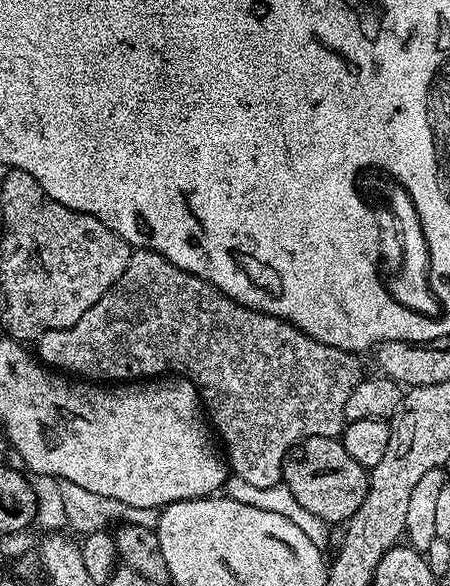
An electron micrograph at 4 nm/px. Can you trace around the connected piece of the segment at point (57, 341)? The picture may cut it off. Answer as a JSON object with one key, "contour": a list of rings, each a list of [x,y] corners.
{"contour":[[[134,248],[130,252],[127,271],[123,271],[123,275],[119,275],[117,282],[103,294],[99,303],[95,303],[95,307],[86,311],[83,319],[79,319],[79,323],[75,323],[69,329],[47,331],[37,338],[35,353],[46,366],[52,367],[54,370],[64,371],[66,374],[76,375],[81,379],[92,379],[97,383],[129,383],[134,379],[157,379],[164,374],[161,373],[164,369],[174,369],[177,372],[174,374],[190,381],[200,393],[201,404],[207,410],[208,420],[211,422],[216,436],[217,433],[221,436],[222,442],[220,441],[220,444],[223,446],[223,453],[227,458],[227,465],[232,476],[243,479],[246,483],[251,483],[251,487],[275,487],[282,484],[281,472],[285,466],[285,457],[294,445],[305,440],[306,437],[340,438],[341,431],[347,424],[345,419],[347,395],[351,395],[351,391],[355,391],[355,387],[363,379],[361,365],[357,362],[360,360],[354,354],[345,349],[331,347],[327,343],[319,343],[315,339],[311,339],[304,331],[296,329],[290,321],[261,313],[258,309],[249,309],[245,305],[238,305],[223,291],[219,291],[211,283],[175,267],[175,263],[163,259],[163,255],[150,249],[138,248]]]}

